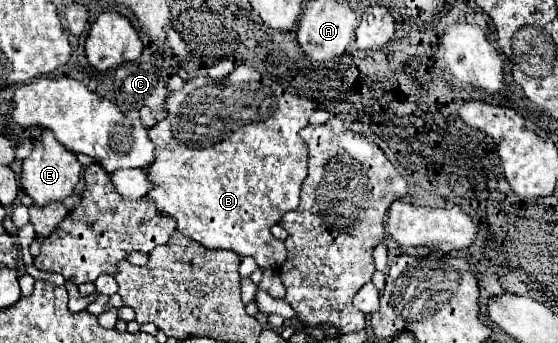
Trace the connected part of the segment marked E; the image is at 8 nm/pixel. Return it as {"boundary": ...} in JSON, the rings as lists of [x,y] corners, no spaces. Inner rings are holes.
{"boundary":[[[42,130],[42,136],[32,142],[32,152],[22,164],[22,188],[32,198],[34,204],[44,206],[50,202],[62,202],[66,196],[72,194],[74,186],[80,180],[80,162],[74,152],[70,152],[66,146],[62,146],[50,130]]]}

